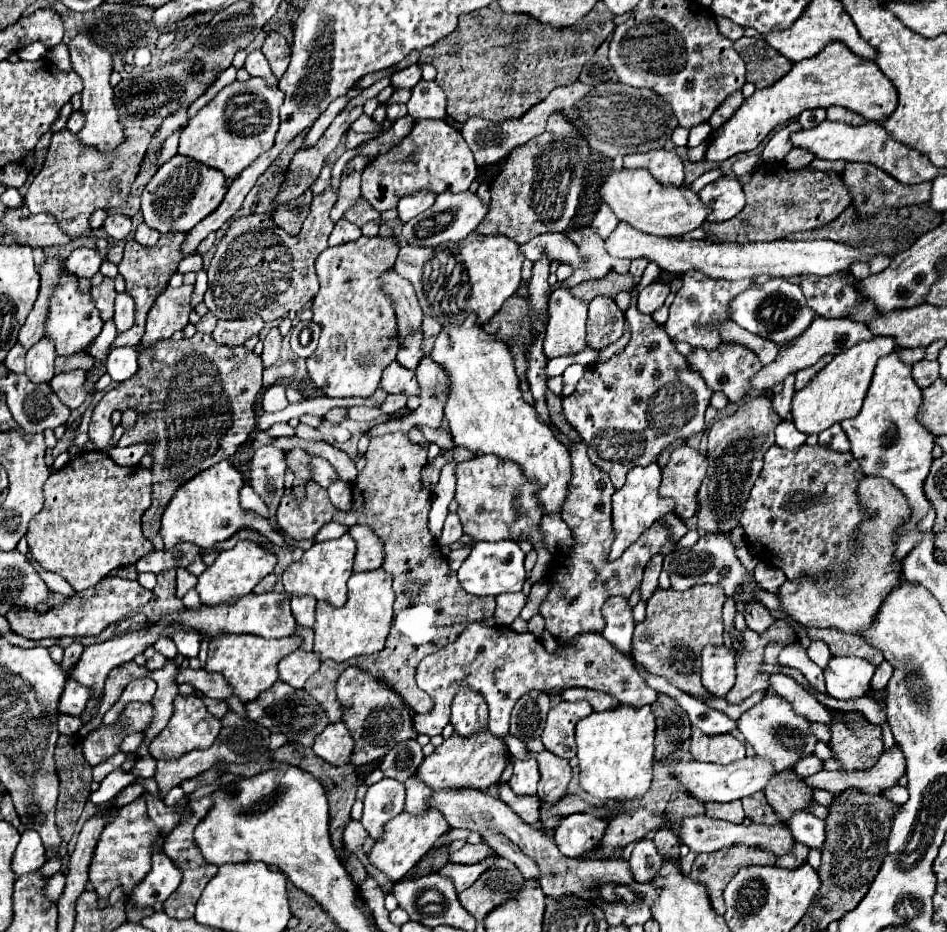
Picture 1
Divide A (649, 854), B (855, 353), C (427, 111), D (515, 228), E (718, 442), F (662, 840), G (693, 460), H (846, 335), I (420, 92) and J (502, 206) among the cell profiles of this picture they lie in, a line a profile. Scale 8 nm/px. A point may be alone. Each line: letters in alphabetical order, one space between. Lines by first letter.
A
B
C I
D J
E
F
G
H

